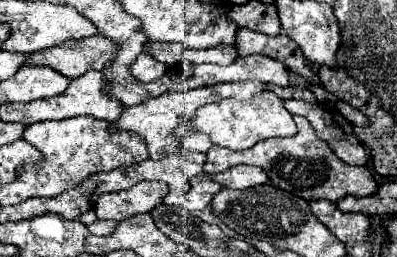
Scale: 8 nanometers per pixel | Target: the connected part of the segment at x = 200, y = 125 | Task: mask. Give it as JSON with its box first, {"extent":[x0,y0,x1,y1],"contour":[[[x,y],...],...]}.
{"extent":[191,91,297,151],"contour":[[[263,91],[249,101],[223,99],[221,103],[205,105],[197,111],[191,127],[207,133],[211,137],[213,145],[227,147],[227,149],[233,149],[233,151],[247,149],[247,147],[255,145],[257,141],[263,141],[263,139],[269,139],[269,137],[291,137],[297,131],[291,113],[283,107],[281,99],[271,91]]]}

